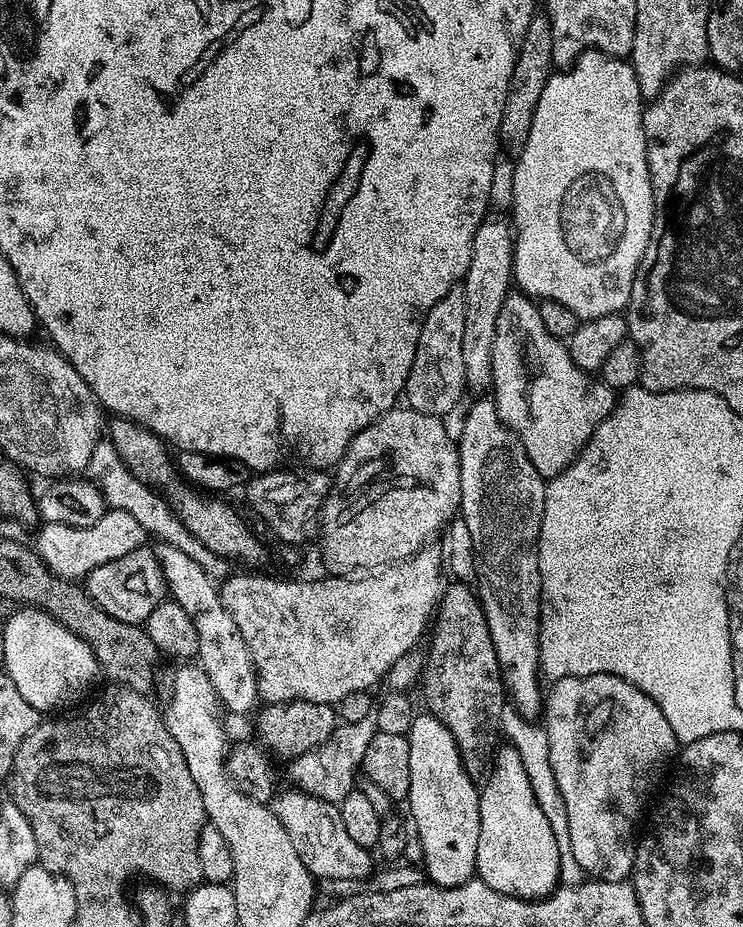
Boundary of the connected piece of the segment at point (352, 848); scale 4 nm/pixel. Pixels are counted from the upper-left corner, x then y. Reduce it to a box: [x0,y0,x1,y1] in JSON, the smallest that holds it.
[274,790,373,881]

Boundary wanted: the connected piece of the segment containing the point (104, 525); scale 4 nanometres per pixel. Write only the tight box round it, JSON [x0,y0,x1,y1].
[34,508,146,581]

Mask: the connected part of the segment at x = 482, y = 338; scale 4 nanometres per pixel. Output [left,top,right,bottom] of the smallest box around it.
[462,219,514,394]

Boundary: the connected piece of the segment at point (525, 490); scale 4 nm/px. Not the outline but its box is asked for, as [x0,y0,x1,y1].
[458,398,546,718]

